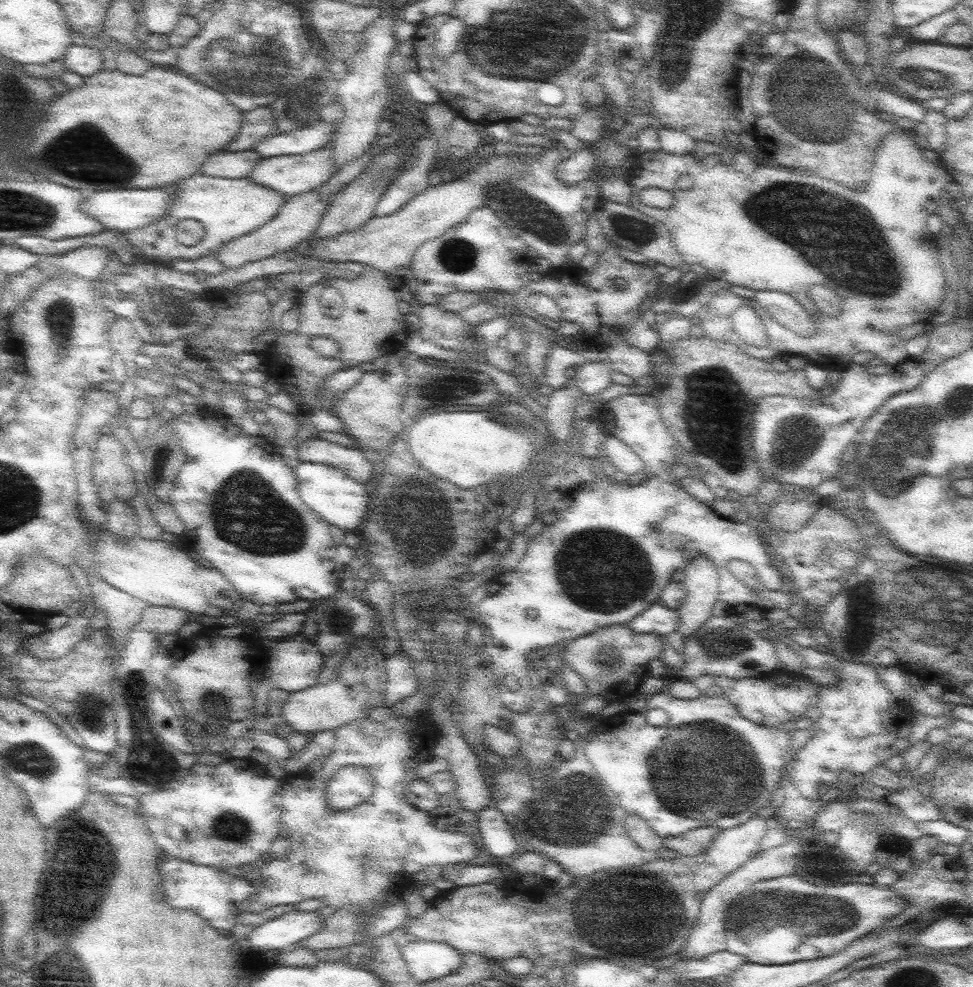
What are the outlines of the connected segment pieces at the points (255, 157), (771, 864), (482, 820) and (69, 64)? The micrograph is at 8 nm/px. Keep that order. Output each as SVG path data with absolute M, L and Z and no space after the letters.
M256 149L240 152L220 151L207 158L202 174L212 178L246 178L262 159Z
M788 836L782 845L761 851L748 862L745 862L738 870L729 874L722 882L713 886L704 897L704 900L702 900L698 922L686 946L678 954L677 958L693 958L696 960L697 958L704 958L708 954L726 950L726 915L732 901L738 898L745 890L748 890L748 887L752 886L755 882L792 874L794 868L796 868L796 864L798 864L798 852L800 852L800 840L796 836Z
M494 804L479 813L478 826L485 848L494 857L512 856L523 849L515 837L513 826Z
M73 45L62 58L68 72L74 72L84 78L103 70L101 47L94 50L90 46Z

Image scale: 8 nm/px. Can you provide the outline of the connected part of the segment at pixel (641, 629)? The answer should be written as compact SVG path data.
M660 600L649 606L642 614L629 622L629 627L638 634L656 633L666 635L676 631L680 624L679 610L664 606Z

